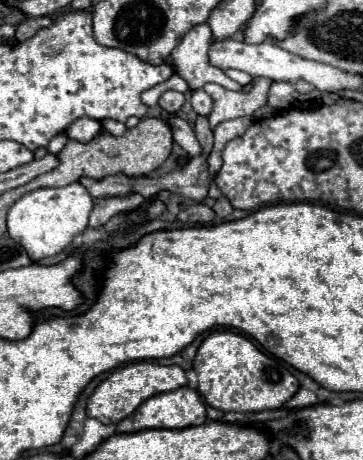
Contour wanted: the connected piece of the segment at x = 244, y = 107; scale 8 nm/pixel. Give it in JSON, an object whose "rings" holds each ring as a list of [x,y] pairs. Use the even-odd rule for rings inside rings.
{"rings":[[[256,78],[254,88],[250,92],[234,92],[234,90],[226,90],[218,84],[206,84],[204,90],[214,100],[214,110],[208,116],[210,128],[214,130],[224,120],[252,116],[258,108],[264,108],[272,82],[274,80],[268,80],[268,78]]]}

